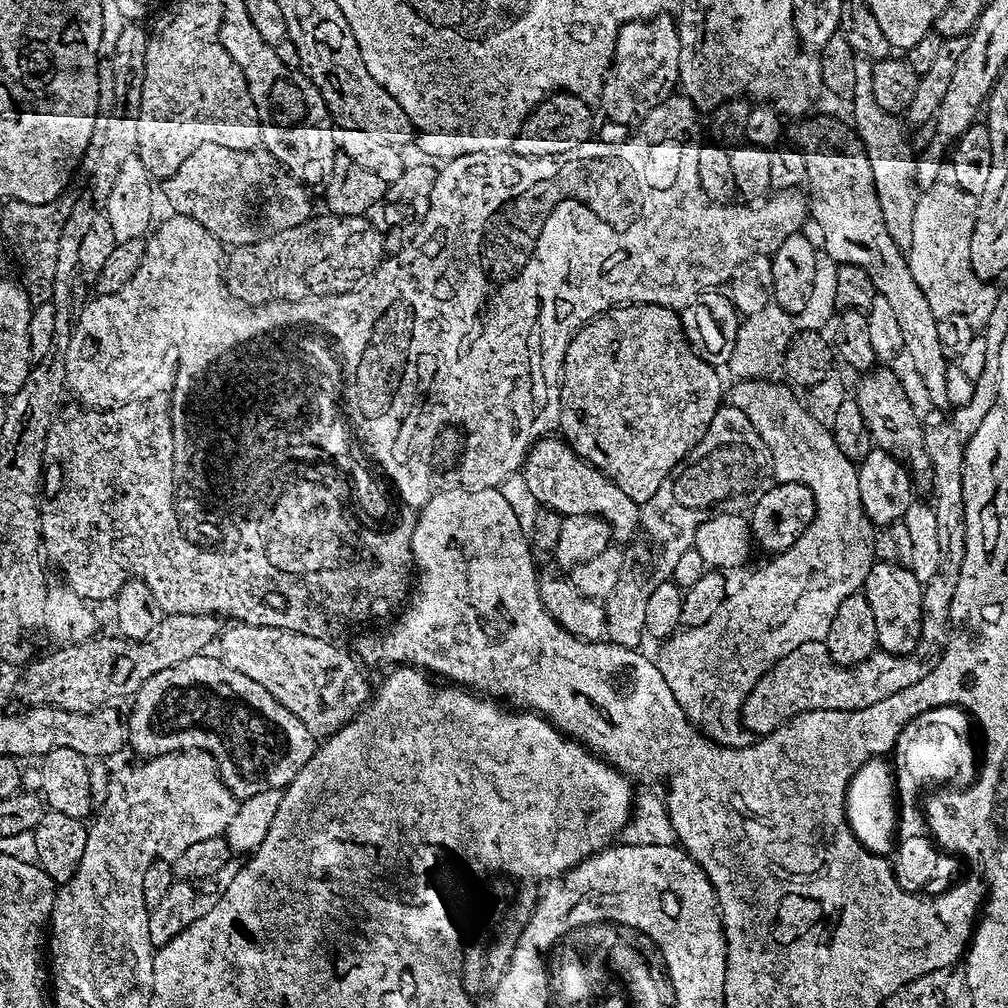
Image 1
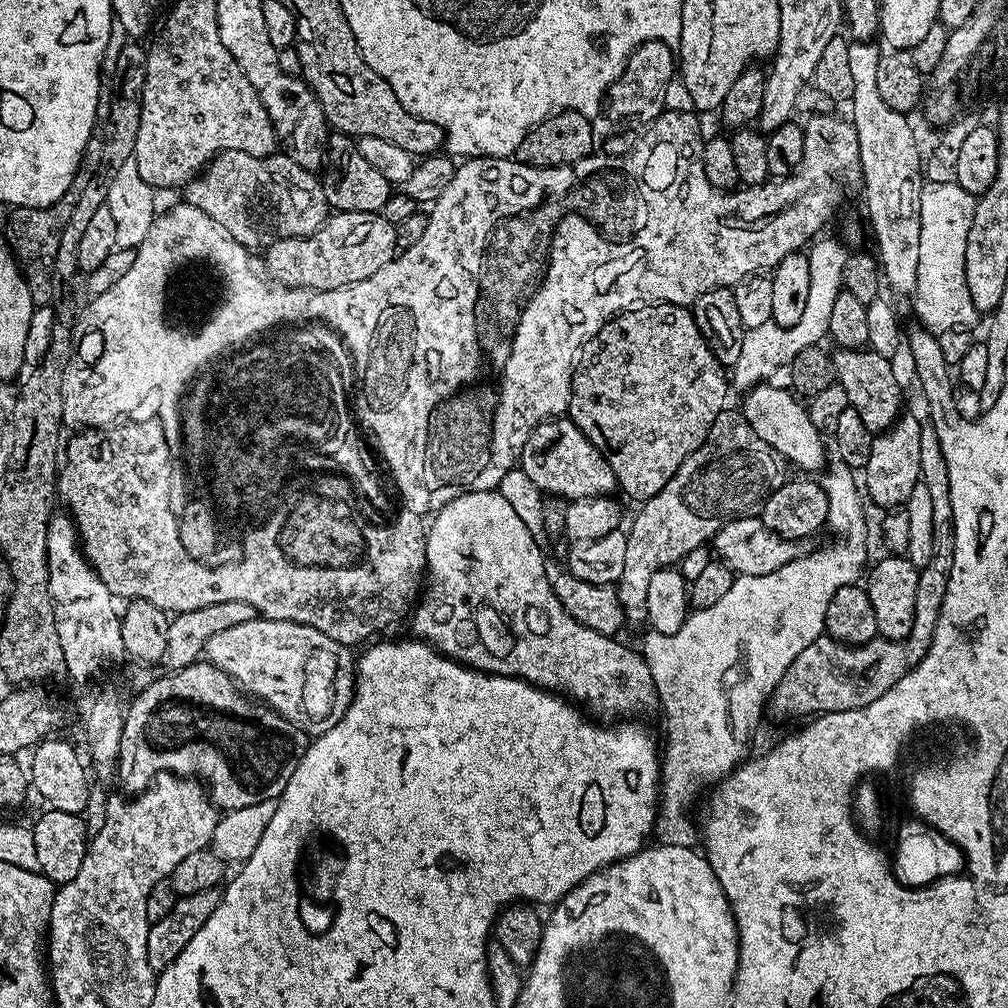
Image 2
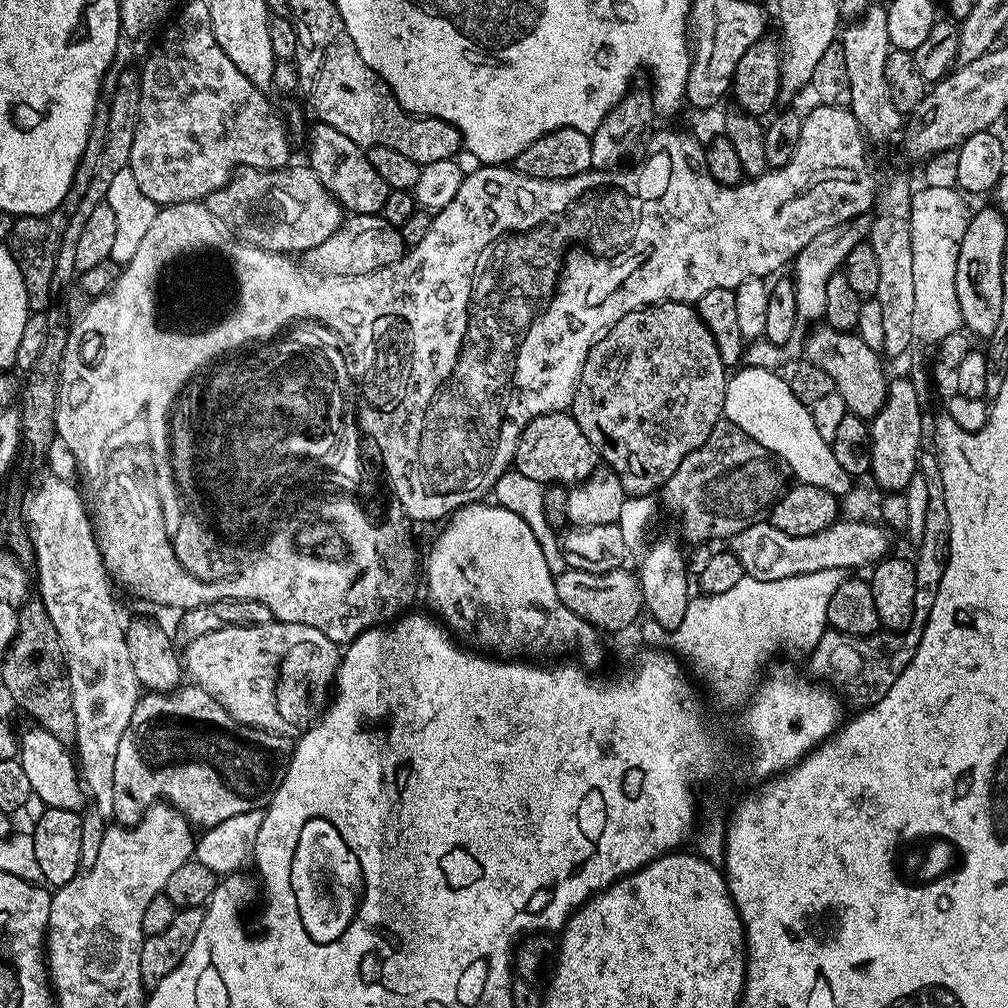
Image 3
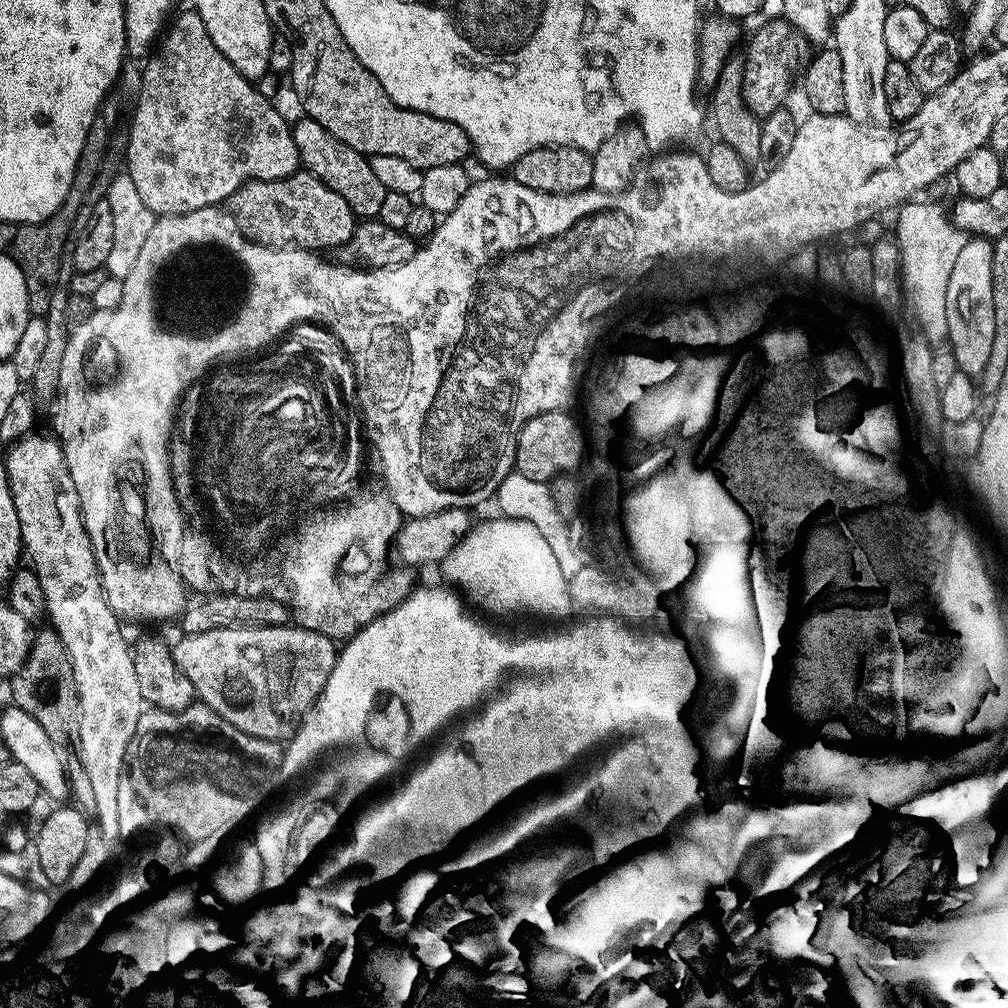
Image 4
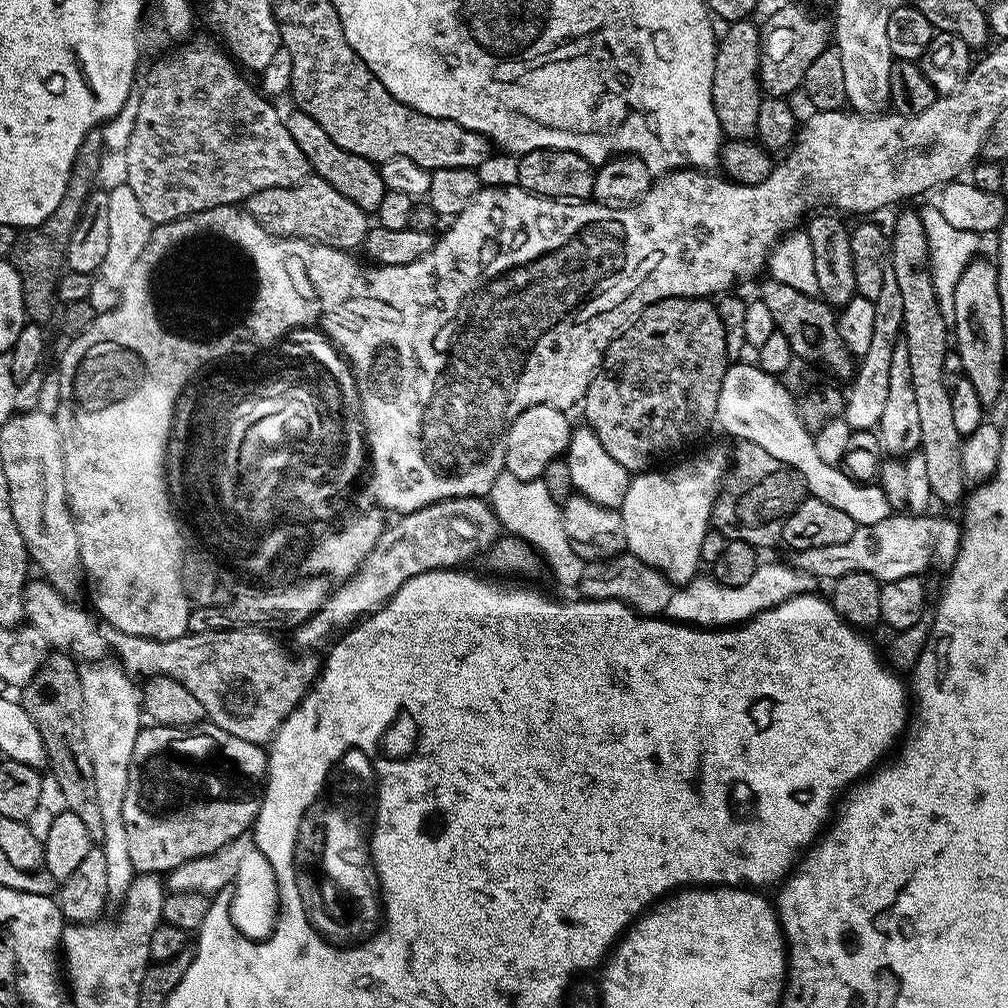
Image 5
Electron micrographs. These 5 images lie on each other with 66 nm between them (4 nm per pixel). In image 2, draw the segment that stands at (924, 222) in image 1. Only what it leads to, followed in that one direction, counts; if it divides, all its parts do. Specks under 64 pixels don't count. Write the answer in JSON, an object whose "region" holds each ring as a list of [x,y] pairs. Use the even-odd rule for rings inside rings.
{"region":[[[925,181],[920,194],[920,235],[916,290],[913,295],[914,310],[922,322],[921,327],[933,334],[939,334],[952,328],[972,330],[980,319],[980,313],[970,298],[969,286],[966,285],[965,256],[966,241],[970,225],[974,218],[977,197],[963,190],[956,182],[942,183]]]}

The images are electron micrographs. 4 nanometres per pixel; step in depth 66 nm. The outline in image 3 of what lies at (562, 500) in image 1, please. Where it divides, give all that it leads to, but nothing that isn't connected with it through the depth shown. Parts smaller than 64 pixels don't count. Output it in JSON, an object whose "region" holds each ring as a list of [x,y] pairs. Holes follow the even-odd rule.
{"region":[[[567,411],[551,412],[531,420],[524,428],[516,447],[515,471],[534,478],[545,486],[575,486],[597,475],[598,457],[596,448],[582,434],[578,422]]]}

